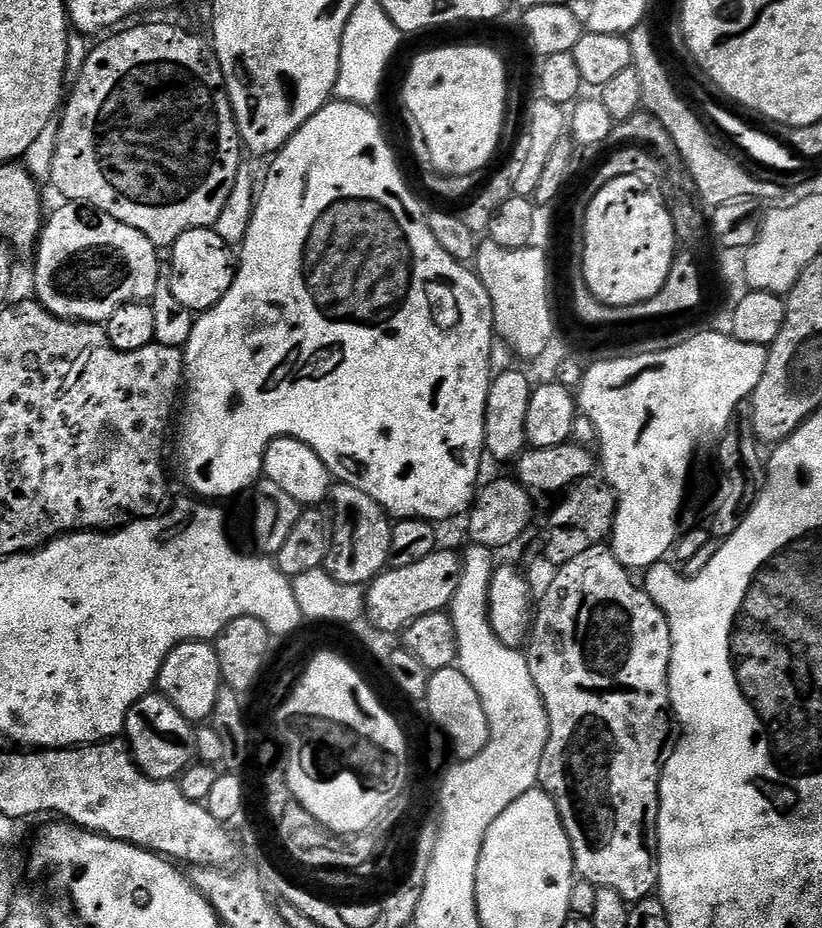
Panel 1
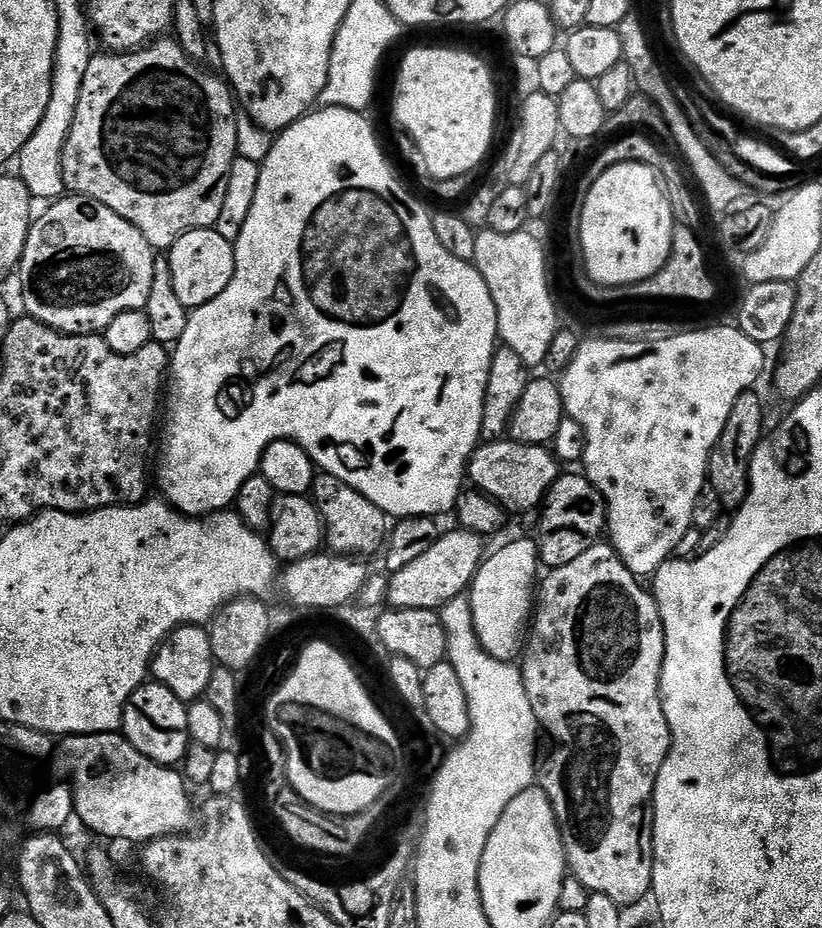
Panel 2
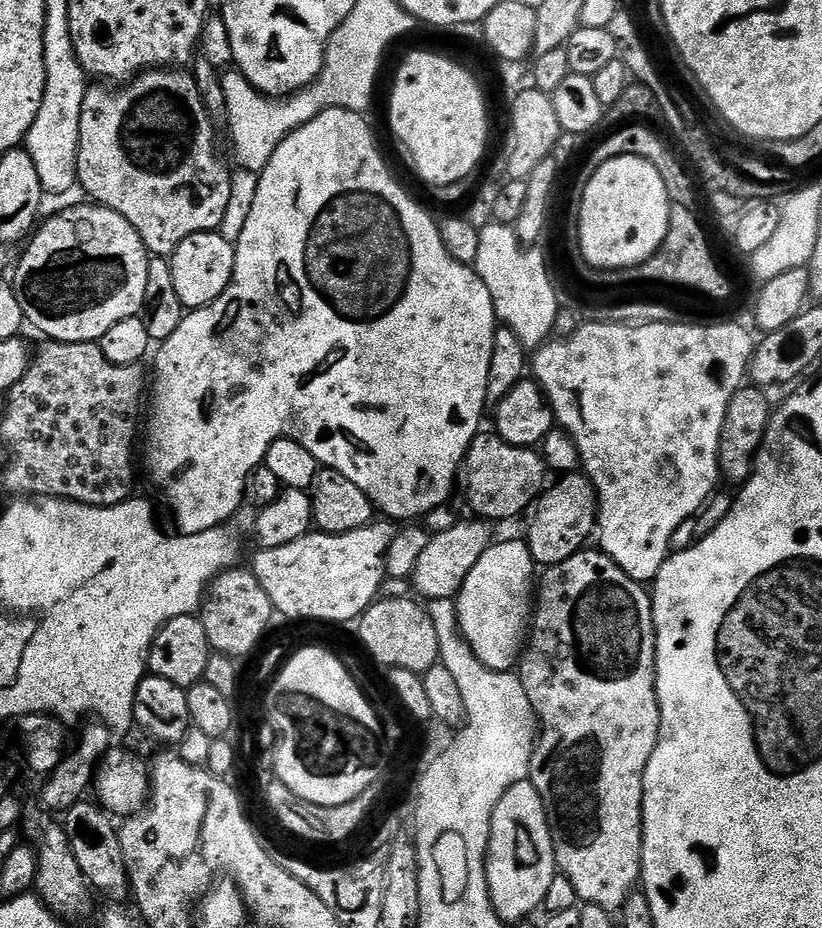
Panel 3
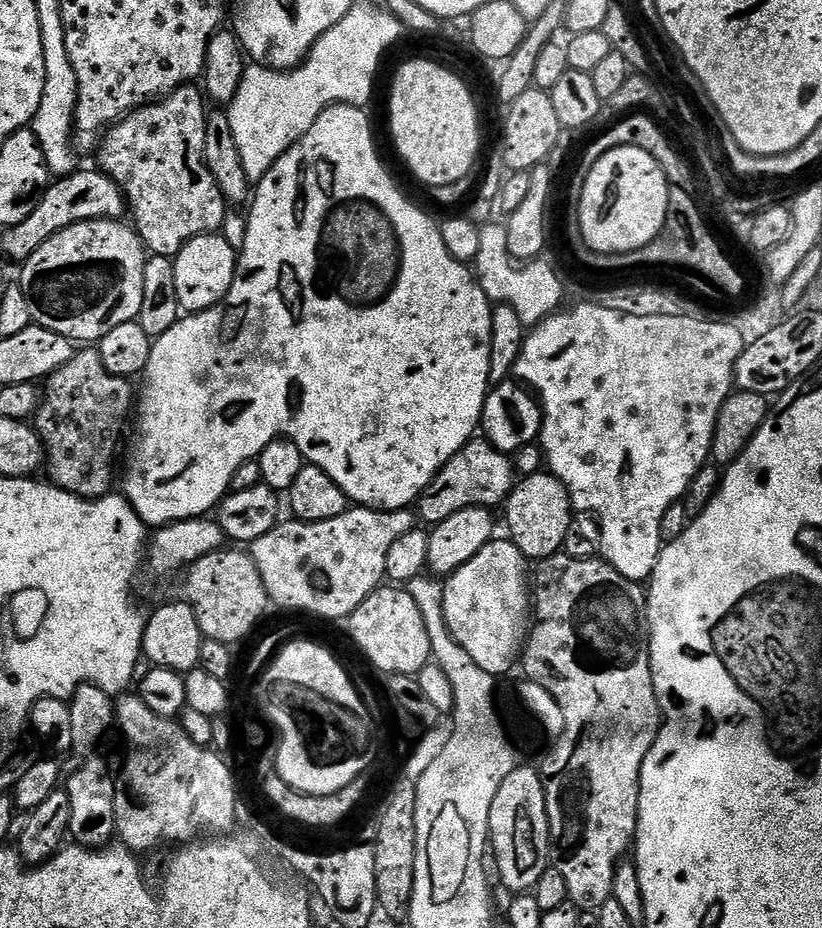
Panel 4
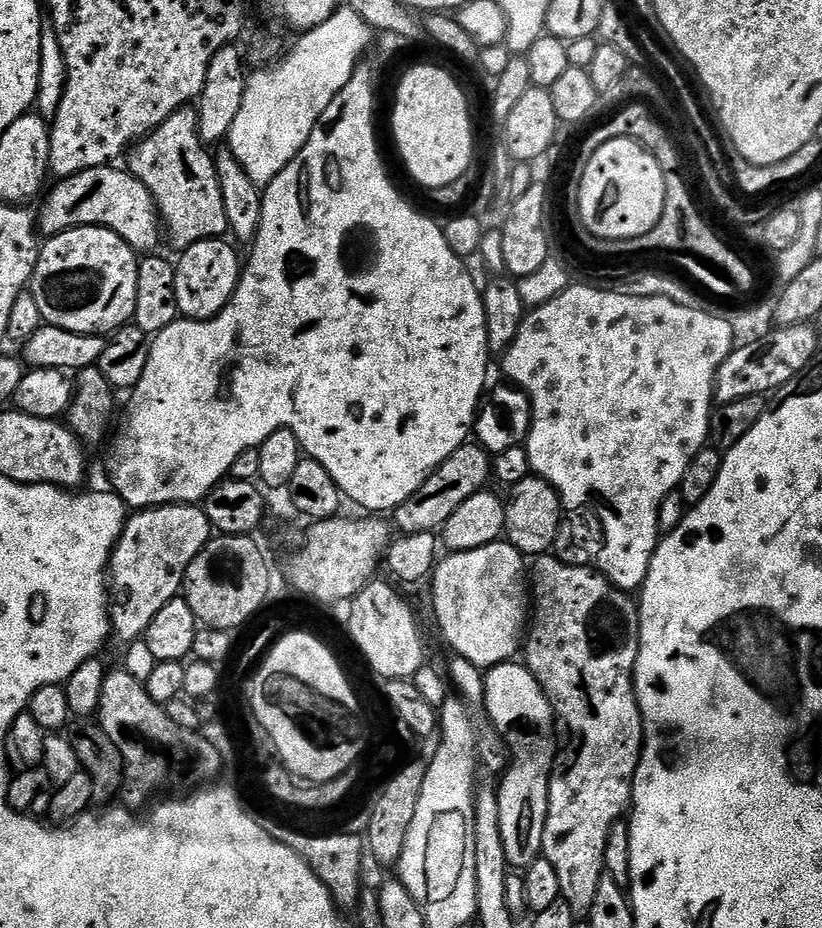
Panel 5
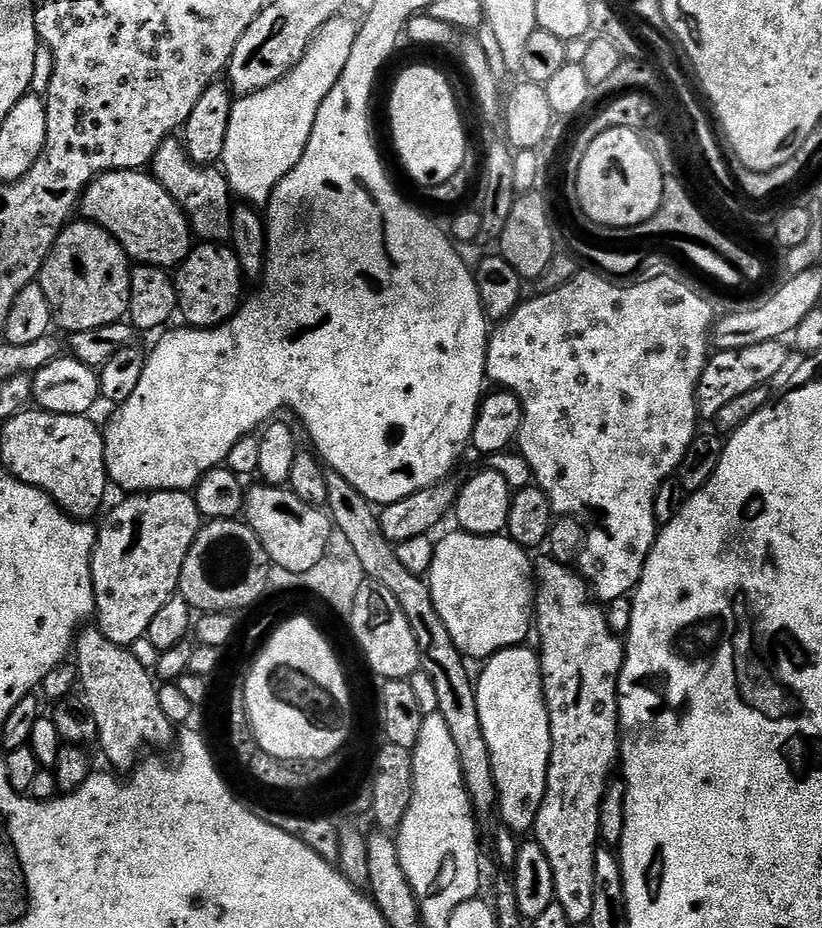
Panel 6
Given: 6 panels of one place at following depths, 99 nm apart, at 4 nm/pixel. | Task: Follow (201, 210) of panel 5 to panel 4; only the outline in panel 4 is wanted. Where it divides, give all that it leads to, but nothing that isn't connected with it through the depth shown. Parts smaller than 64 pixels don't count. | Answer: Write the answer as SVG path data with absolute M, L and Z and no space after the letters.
M185 86L183 88L175 88L170 95L161 96L160 99L152 101L151 104L143 104L141 108L135 108L133 112L128 113L121 120L117 120L111 128L103 133L98 149L98 157L100 156L99 167L124 191L126 208L130 216L132 212L133 221L131 220L131 223L134 225L134 231L139 236L141 242L143 242L145 249L153 256L171 256L174 258L182 250L182 246L186 246L188 240L193 240L195 236L216 234L223 229L220 227L224 224L226 201L218 190L218 186L214 182L214 174L210 174L210 170L206 166L206 158L204 157L206 122L208 121L209 113L209 109L207 107L204 108L204 104L206 105L206 97L199 87Z

